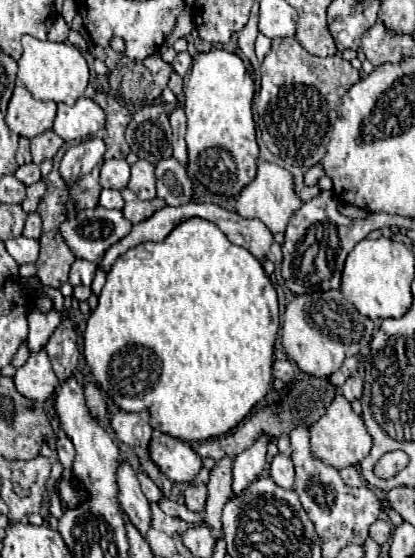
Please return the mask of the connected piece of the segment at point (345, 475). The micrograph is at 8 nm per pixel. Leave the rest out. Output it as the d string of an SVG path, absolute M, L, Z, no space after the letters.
M346 466L340 470L340 476L342 480L348 484L348 486L362 486L364 480L362 480L362 474L358 472L358 466Z

